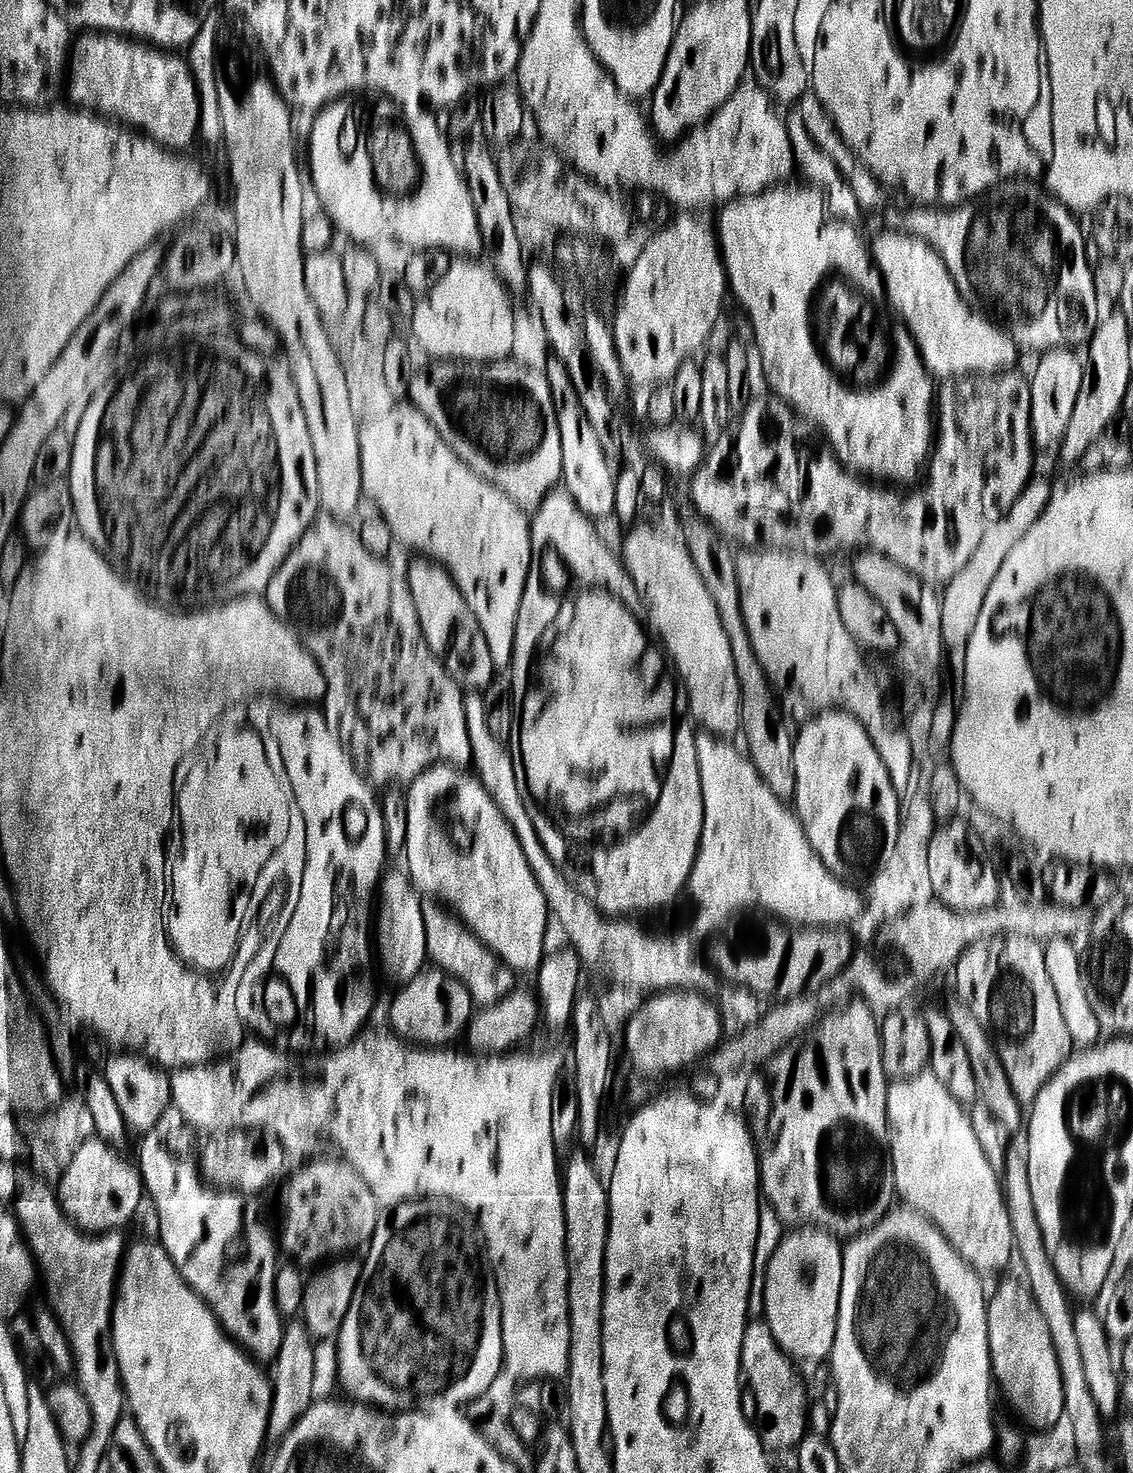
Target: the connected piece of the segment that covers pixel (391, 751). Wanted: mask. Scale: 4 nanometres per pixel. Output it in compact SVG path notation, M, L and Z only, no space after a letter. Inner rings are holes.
M336 518L317 519L316 523L309 528L308 533L296 543L291 554L284 560L284 565L276 571L276 577L270 582L266 593L268 607L281 620L290 622L291 627L298 633L304 647L312 653L312 656L316 659L316 665L322 670L324 677L328 679L326 705L328 704L329 713L327 712L327 715L334 721L335 727L338 729L339 735L346 741L347 747L357 757L360 755L364 759L364 764L362 763L363 771L373 785L408 786L430 768L437 766L464 766L460 764L471 765L472 747L470 746L470 734L466 726L465 689L457 684L454 677L444 668L443 662L435 656L430 646L427 645L407 579L401 573L399 576L387 564L389 562L387 559L370 554L370 550L366 550L366 546L362 546L359 535L353 529L351 532L344 524L347 523L341 522Z

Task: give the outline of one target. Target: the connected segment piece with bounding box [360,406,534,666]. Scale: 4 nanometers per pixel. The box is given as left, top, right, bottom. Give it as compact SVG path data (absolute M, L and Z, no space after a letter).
M396 406L385 420L360 429L364 463L364 495L377 504L379 515L392 528L392 535L424 558L444 565L481 622L498 666L512 663L518 614L530 570L534 566L534 541L529 517L505 492L500 492L478 473L471 472L458 453L445 443L436 427L417 408Z

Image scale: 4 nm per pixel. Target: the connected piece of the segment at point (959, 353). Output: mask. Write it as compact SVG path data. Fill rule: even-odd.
M884 230L876 241L871 241L870 251L884 285L887 303L892 303L904 319L901 320L903 327L920 347L924 365L933 377L975 378L1015 369L1012 367L1018 355L1016 343L991 319L983 320L980 317L983 315L960 295L944 260L925 240Z

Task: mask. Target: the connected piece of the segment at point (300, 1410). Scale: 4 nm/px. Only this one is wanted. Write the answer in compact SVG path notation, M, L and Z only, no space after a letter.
M292 1322L285 1327L282 1350L277 1354L274 1367L271 1369L272 1381L272 1409L268 1423L268 1440L279 1442L285 1440L294 1430L294 1426L310 1410L316 1396L316 1348L313 1337L309 1336L308 1329L303 1323Z

